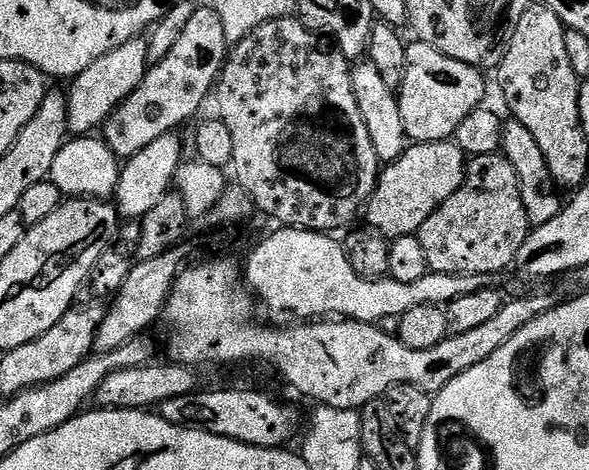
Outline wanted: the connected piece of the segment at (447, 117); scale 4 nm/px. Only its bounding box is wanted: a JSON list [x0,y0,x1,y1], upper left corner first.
[396,39,486,143]

